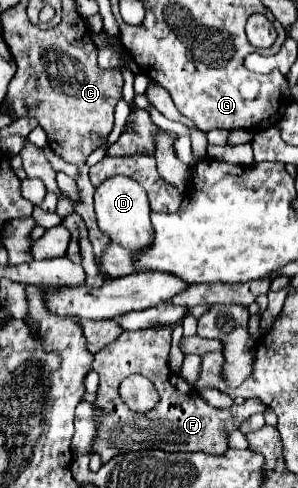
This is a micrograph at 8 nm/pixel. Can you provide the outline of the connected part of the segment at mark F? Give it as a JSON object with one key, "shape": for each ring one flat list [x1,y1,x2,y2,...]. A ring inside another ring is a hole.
{"shape":[[157,326,145,328,137,332,121,332,117,340,107,344,101,352,93,358,93,370,99,374,99,390,97,400,93,402,95,408,103,412,97,418,99,436,95,438,91,452,101,456,101,462,109,462,117,454,137,452,137,450,165,450,165,452,209,452,209,454,223,454,227,450,227,432,239,428,243,418,265,410,261,400,251,398,245,404,233,404,229,410,219,410,209,406,197,390,189,388,189,384,179,376,173,374,167,366,167,356,171,348,171,326],[129,374,141,374,155,382,159,390,161,402,151,412,133,412,127,408,119,396,119,384]]}

